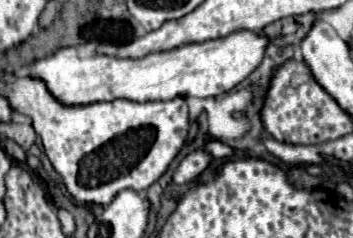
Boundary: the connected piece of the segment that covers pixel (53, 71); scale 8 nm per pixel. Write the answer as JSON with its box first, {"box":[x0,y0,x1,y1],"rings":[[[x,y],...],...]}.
{"box":[30,30,270,104],"rings":[[[236,30],[224,38],[206,40],[200,44],[186,44],[168,52],[148,54],[138,60],[106,58],[106,56],[78,56],[76,48],[60,48],[56,54],[36,60],[30,68],[32,78],[42,78],[48,90],[62,104],[92,104],[126,98],[134,102],[172,100],[176,96],[214,98],[232,90],[248,78],[264,58],[270,38],[262,32]]]}

